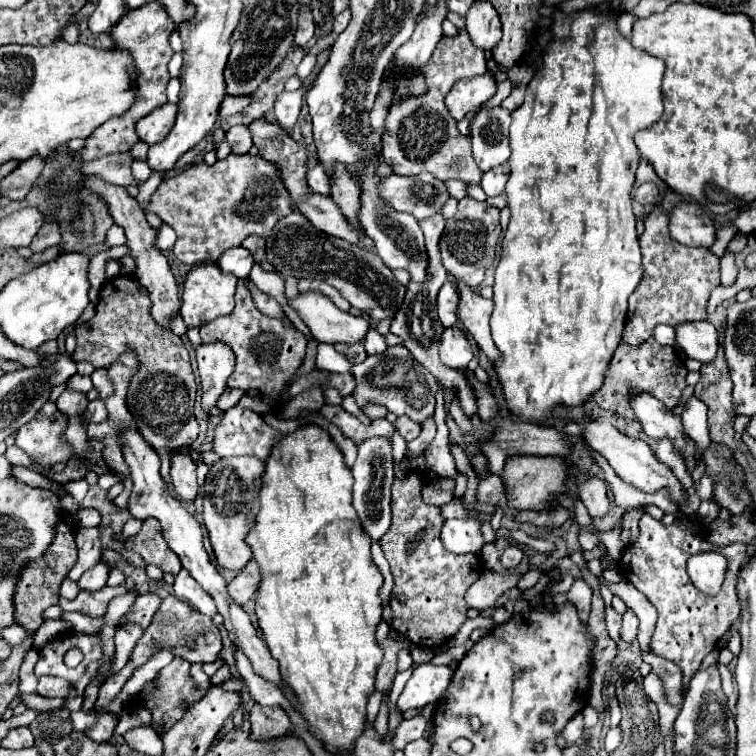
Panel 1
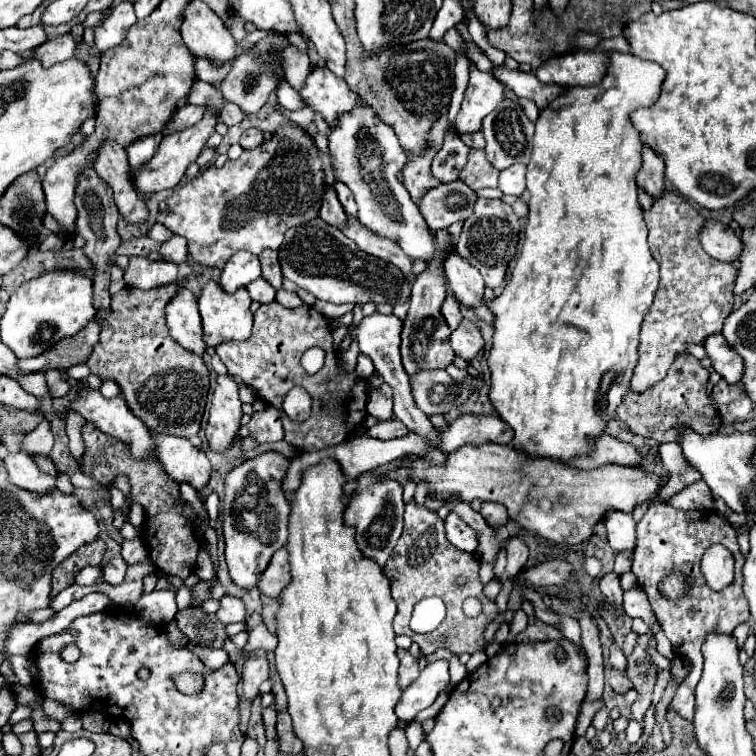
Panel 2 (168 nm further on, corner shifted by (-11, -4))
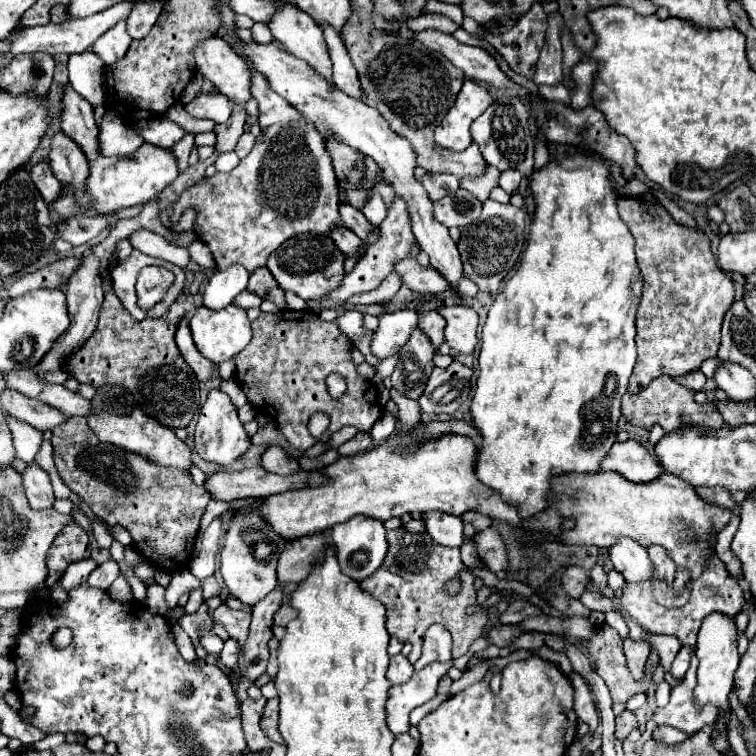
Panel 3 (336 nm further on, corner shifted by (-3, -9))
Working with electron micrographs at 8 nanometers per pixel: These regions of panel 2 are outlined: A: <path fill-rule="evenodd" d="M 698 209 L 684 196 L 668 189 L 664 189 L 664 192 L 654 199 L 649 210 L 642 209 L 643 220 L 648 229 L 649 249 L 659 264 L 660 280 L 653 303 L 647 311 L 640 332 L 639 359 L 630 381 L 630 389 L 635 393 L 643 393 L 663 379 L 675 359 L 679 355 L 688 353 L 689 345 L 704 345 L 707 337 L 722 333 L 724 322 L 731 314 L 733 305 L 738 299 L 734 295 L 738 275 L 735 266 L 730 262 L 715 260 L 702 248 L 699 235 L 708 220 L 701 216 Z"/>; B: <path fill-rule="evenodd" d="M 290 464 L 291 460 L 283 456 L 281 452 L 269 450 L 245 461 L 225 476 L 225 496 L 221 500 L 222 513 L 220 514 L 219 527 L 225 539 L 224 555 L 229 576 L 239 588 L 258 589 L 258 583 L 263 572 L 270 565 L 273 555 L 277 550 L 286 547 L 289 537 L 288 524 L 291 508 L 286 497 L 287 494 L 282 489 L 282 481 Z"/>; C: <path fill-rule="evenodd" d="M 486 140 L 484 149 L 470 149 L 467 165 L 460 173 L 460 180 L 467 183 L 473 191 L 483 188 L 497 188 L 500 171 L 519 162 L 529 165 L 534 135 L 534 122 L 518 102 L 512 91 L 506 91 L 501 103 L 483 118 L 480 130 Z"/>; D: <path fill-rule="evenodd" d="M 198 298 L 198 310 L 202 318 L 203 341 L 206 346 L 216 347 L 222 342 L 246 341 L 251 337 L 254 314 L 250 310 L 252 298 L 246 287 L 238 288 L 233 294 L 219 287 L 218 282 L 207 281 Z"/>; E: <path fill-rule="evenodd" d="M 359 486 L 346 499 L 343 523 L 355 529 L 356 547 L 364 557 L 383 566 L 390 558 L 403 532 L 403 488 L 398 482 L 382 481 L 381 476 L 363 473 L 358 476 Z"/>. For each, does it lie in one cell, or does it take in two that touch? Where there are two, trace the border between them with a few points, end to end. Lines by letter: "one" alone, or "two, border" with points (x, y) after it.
A: one
B: one
C: two, border (484, 149), (483, 151), (488, 161), (500, 170)
D: one
E: one

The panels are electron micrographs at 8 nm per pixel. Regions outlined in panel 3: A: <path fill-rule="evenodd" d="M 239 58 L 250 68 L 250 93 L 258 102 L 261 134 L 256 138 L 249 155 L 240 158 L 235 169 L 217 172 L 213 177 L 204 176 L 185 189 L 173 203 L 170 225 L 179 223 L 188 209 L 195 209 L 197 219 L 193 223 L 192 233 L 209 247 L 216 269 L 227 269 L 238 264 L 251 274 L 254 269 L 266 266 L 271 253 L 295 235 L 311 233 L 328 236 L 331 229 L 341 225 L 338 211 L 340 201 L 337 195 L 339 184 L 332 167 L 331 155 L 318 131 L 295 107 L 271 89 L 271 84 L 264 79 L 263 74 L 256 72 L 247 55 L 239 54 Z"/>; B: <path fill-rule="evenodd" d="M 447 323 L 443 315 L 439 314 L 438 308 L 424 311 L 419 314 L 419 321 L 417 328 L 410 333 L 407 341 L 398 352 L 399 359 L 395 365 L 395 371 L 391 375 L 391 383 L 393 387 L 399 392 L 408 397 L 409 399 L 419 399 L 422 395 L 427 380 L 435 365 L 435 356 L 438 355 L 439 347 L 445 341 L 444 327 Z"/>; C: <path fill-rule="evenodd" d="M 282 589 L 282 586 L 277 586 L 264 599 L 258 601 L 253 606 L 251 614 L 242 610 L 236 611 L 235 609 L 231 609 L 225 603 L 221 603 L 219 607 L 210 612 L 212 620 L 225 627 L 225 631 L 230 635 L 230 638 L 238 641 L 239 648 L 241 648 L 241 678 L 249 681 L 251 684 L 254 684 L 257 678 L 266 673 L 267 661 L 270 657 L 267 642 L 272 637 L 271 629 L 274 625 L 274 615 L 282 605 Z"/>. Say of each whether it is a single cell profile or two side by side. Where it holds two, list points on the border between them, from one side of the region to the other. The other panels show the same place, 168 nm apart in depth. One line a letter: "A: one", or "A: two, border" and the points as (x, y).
A: one
B: two, border (417, 326), (427, 337), (438, 347)
C: two, border (251, 613), (248, 633), (242, 648)

